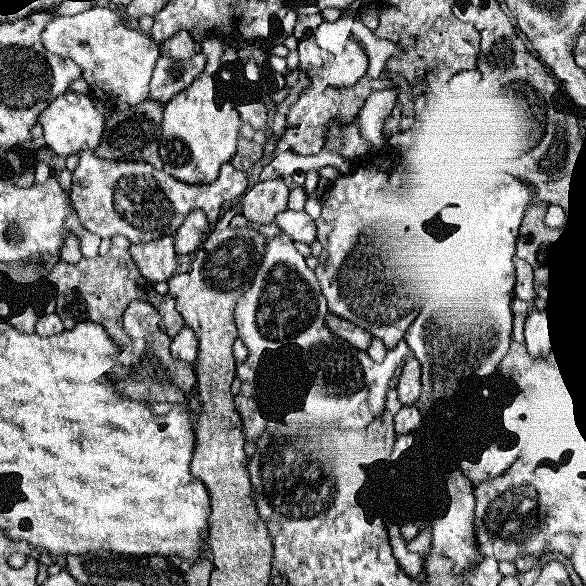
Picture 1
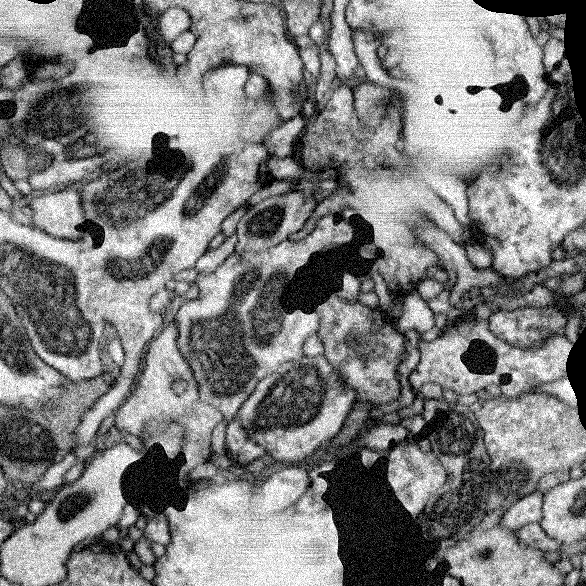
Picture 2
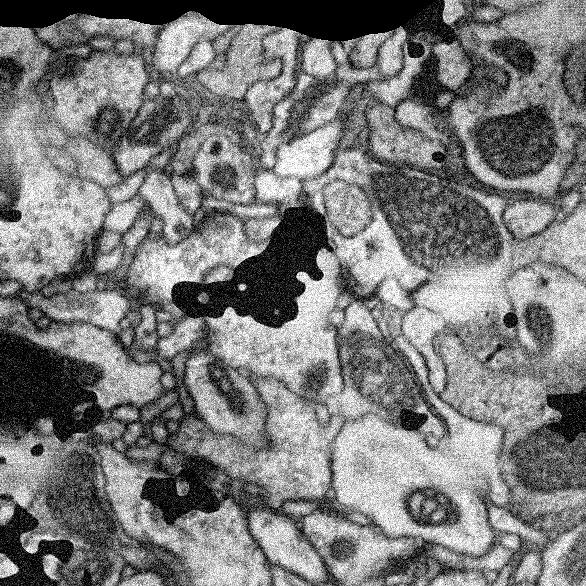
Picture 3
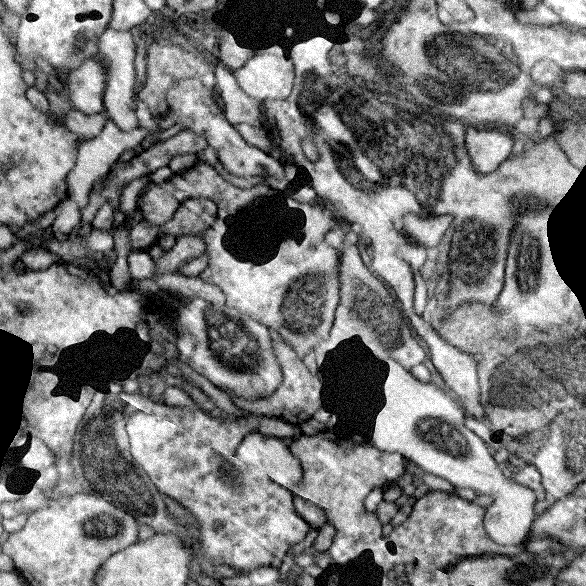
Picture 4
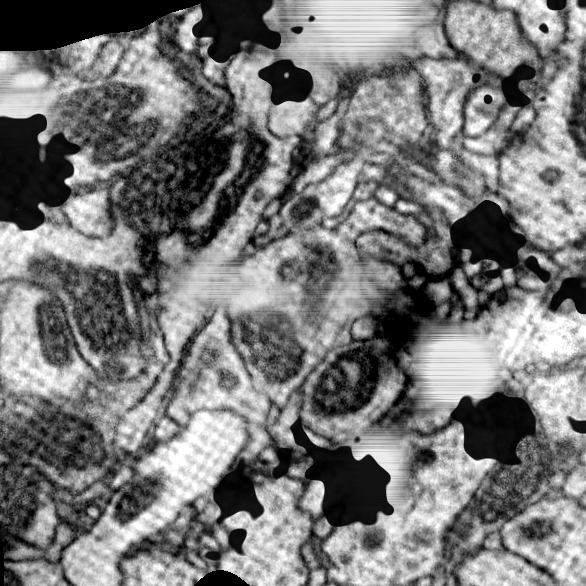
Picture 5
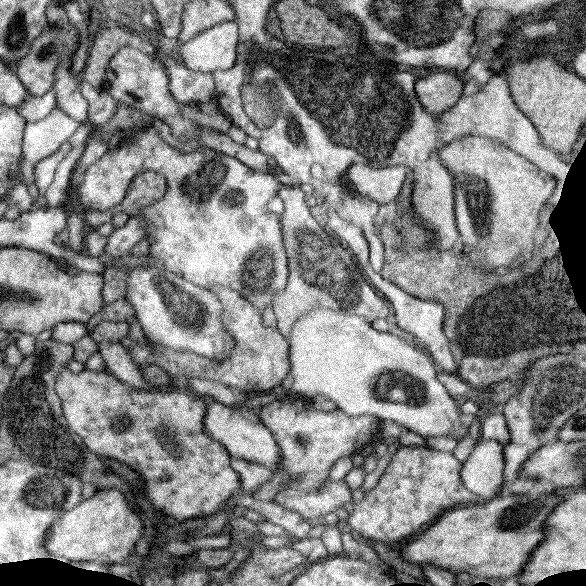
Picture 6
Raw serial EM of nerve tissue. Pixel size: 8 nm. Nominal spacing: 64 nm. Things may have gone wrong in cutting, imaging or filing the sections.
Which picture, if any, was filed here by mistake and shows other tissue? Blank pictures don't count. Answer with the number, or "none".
1

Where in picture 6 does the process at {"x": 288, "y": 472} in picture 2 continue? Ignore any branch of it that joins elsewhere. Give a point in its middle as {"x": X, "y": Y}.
{"x": 240, "y": 433}

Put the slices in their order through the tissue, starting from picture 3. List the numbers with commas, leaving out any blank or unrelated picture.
3, 6, 4, 5, 2

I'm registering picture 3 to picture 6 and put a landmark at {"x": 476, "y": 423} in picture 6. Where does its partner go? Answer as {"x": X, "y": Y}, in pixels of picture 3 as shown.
{"x": 514, "y": 556}

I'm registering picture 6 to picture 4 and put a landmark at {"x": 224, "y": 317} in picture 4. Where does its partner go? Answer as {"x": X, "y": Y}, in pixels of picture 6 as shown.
{"x": 181, "y": 289}

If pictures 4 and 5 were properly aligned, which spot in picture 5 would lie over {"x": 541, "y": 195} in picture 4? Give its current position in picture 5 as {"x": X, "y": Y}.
{"x": 30, "y": 256}

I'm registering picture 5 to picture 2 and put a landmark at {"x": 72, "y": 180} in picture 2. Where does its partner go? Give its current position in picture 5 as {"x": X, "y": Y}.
{"x": 108, "y": 182}

